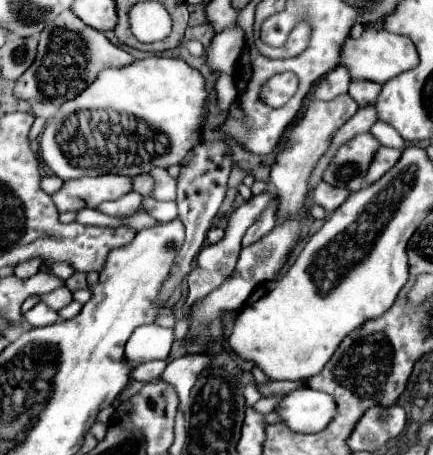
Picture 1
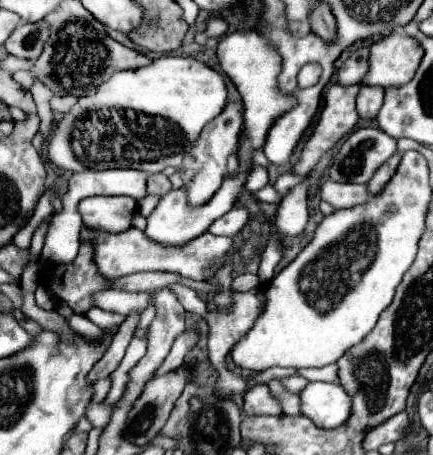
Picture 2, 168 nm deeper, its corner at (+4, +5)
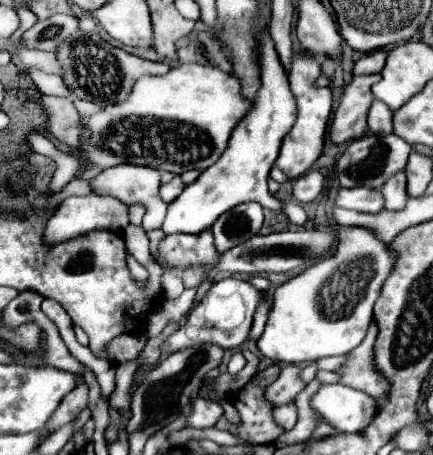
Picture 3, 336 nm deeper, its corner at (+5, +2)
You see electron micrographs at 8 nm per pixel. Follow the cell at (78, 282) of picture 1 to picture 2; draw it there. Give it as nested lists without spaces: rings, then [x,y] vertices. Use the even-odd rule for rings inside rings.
[[[80,244],[80,254],[74,262],[48,268],[44,284],[76,314],[86,314],[86,310],[94,306],[90,298],[94,292],[110,288],[108,280],[98,274],[98,268],[92,262],[92,248],[88,244]]]

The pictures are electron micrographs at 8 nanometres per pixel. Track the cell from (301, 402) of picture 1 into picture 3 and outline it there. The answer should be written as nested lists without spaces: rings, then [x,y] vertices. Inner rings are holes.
[[[341,383],[323,385],[311,399],[311,407],[319,411],[339,433],[363,431],[377,413],[375,397]]]

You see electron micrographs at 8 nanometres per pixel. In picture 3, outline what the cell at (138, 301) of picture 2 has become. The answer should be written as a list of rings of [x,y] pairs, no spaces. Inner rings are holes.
[[[129,224],[123,234],[127,251],[149,272],[147,294],[155,295],[160,291],[160,277],[164,270],[152,259],[146,231],[142,226]]]

